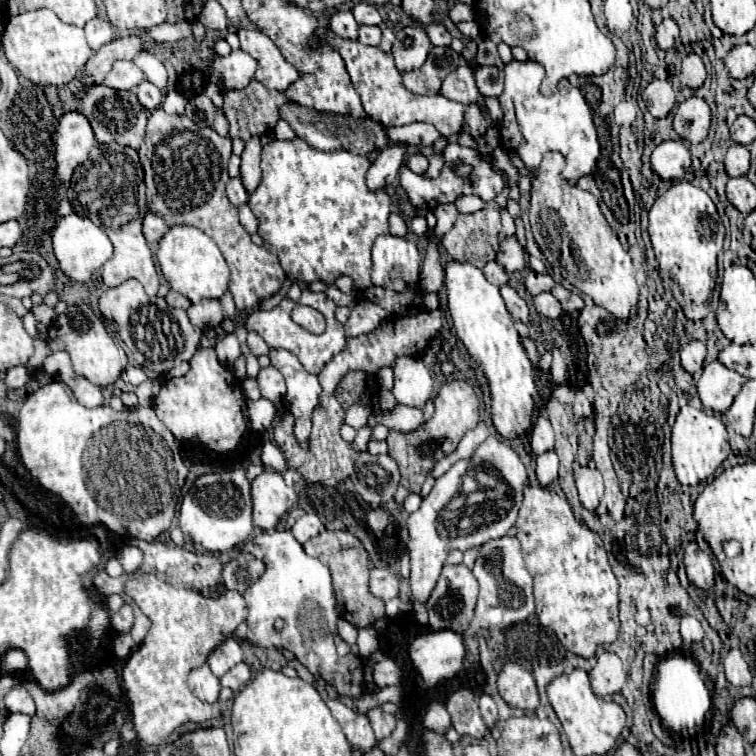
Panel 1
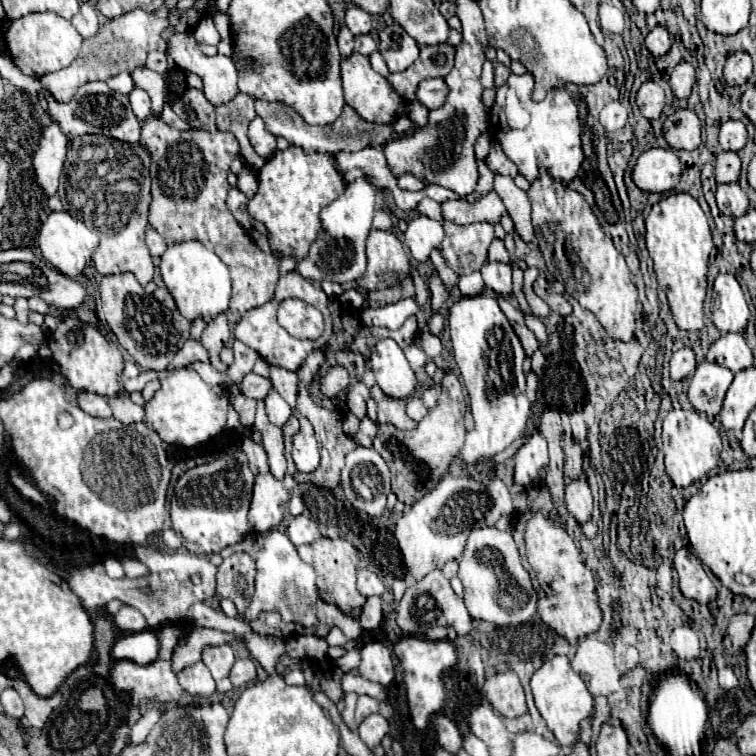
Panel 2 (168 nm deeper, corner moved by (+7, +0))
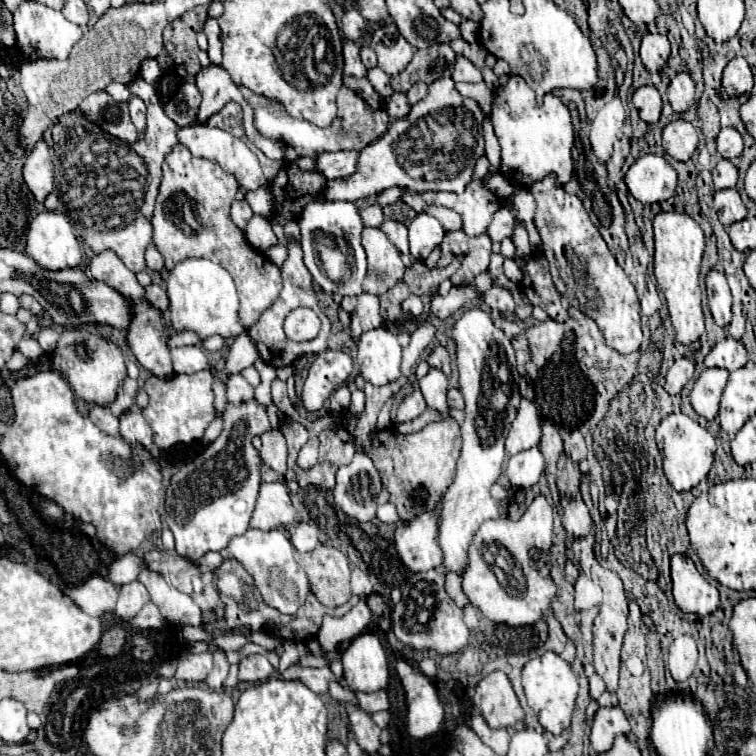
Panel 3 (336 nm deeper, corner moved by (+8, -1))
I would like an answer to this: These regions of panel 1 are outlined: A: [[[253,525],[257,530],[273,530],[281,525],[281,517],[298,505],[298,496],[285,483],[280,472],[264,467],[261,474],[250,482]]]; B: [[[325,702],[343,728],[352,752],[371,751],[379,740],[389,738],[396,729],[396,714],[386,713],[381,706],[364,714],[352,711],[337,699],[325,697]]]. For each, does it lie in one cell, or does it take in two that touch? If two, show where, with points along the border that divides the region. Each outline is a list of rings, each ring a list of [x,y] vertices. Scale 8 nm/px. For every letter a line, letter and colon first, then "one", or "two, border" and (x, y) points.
A: one
B: two, border (366, 714), (368, 723), (378, 741)

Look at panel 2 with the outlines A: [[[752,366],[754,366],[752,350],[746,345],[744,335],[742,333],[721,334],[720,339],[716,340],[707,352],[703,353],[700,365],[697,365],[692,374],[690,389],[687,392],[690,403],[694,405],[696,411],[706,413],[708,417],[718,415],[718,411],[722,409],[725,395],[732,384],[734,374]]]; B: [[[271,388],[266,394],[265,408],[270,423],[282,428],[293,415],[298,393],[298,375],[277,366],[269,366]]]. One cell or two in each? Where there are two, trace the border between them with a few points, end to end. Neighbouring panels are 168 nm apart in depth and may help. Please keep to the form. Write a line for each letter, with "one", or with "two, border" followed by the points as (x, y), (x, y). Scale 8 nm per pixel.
A: two, border (703, 359), (717, 362), (735, 373)
B: two, border (272, 386), (282, 398), (293, 409)

